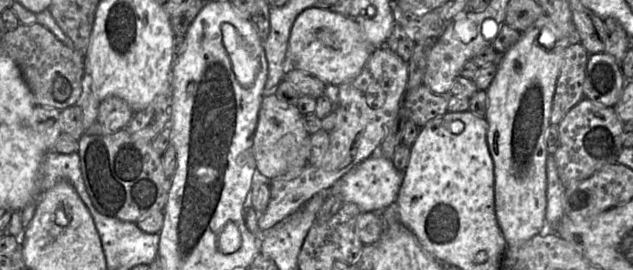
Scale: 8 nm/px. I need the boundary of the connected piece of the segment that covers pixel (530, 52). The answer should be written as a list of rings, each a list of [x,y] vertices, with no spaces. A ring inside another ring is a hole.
[[[541,16],[525,32],[519,41],[505,53],[498,66],[496,76],[486,93],[488,106],[485,119],[488,123],[487,143],[494,165],[495,212],[499,227],[507,246],[518,246],[546,230],[547,176],[546,162],[548,151],[546,133],[551,125],[550,116],[556,82],[562,65],[564,49],[568,46],[555,45],[561,32],[547,16]],[[546,26],[554,33],[554,42],[539,42],[541,29]]]

